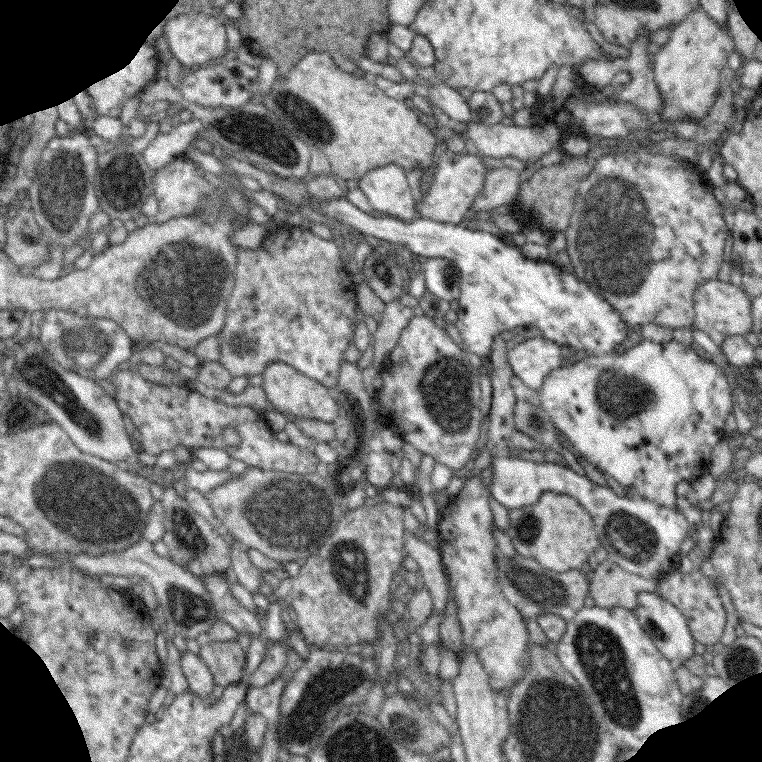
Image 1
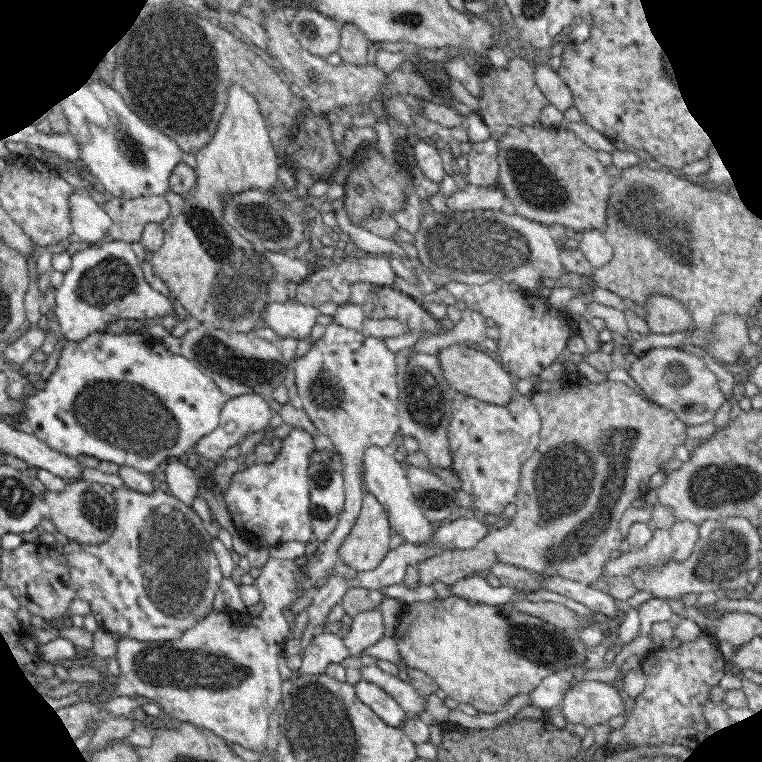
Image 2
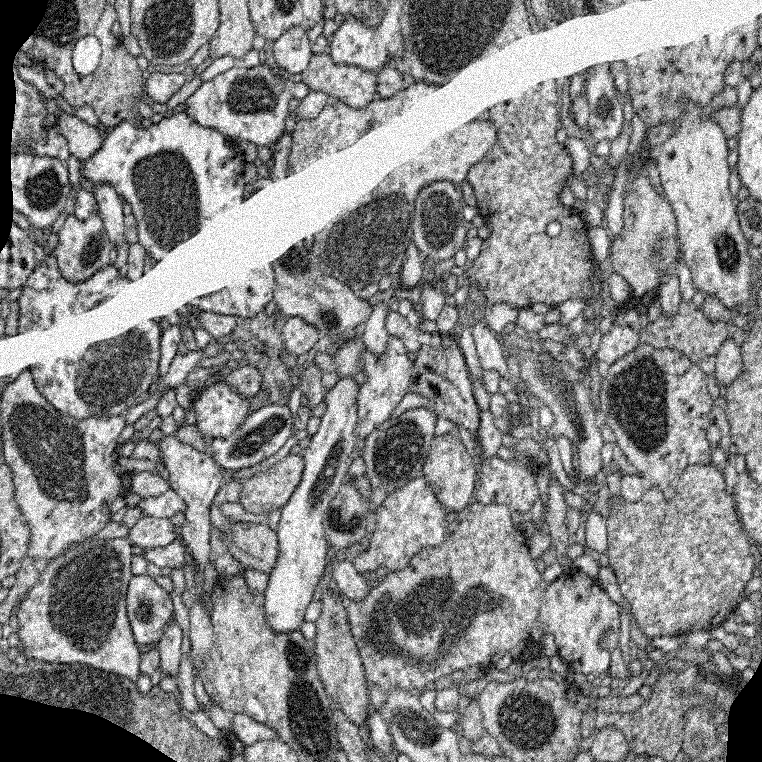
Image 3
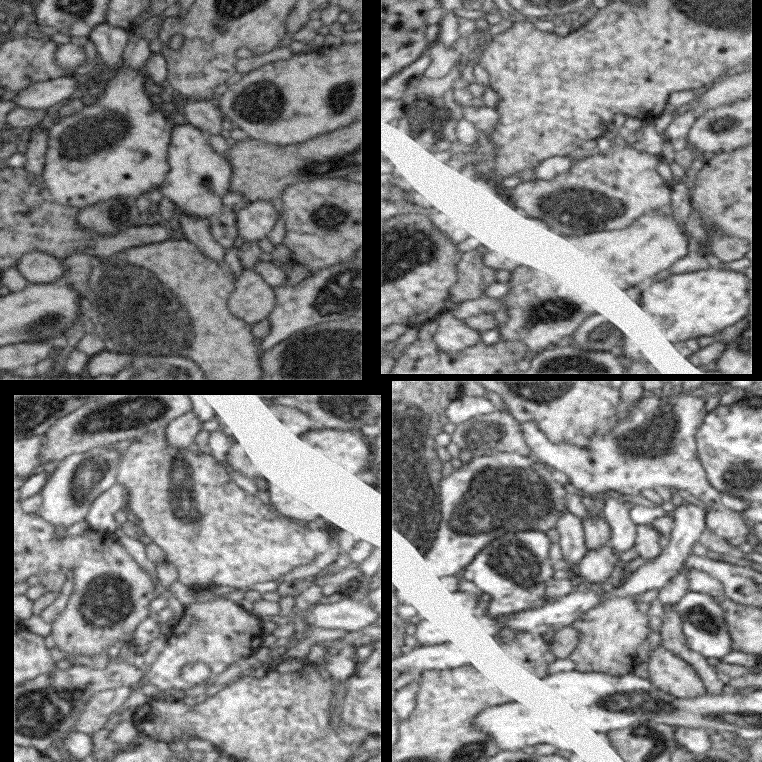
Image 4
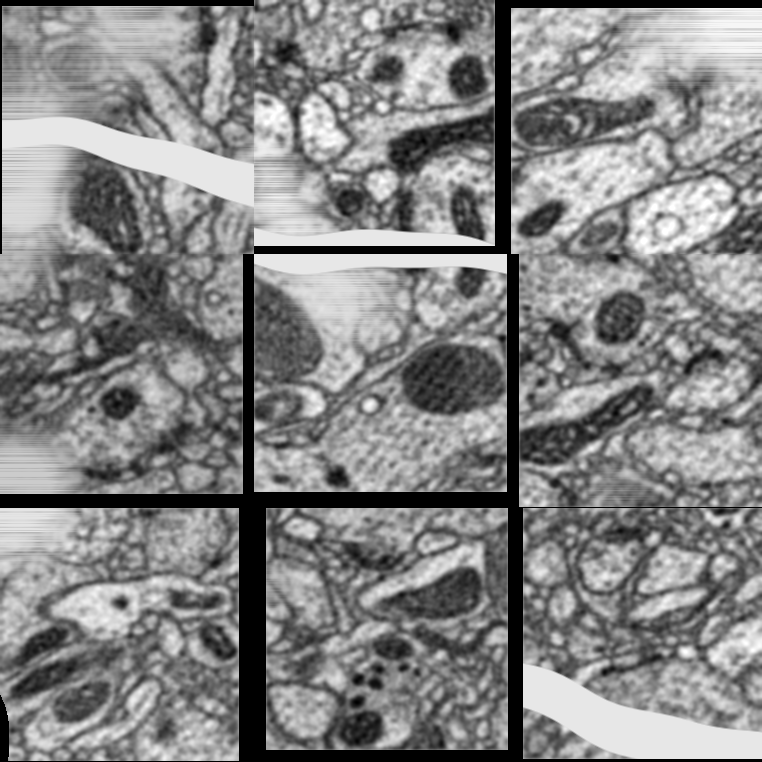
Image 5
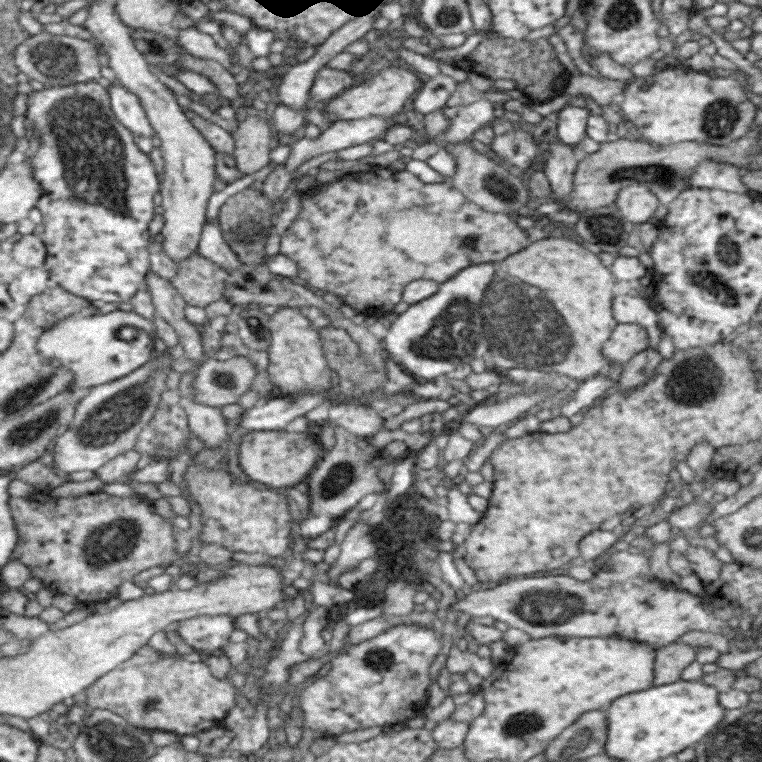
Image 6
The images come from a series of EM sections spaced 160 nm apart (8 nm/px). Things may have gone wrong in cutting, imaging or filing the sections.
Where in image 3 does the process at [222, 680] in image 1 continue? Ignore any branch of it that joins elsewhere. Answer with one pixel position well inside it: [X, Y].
[691, 333]

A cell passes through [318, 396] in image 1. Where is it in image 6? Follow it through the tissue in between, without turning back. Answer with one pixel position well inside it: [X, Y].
[276, 459]

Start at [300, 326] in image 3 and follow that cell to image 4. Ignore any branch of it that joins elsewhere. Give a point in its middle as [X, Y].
[35, 267]

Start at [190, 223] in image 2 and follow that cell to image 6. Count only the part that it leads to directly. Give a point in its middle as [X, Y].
[549, 308]

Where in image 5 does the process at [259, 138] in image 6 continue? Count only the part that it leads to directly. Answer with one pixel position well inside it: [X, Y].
[179, 540]

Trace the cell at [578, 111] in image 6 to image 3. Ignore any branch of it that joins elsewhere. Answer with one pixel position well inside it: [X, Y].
[249, 106]

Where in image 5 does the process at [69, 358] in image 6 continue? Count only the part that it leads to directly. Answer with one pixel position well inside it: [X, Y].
[104, 611]

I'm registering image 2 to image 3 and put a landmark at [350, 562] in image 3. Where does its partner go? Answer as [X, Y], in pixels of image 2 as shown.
[480, 520]

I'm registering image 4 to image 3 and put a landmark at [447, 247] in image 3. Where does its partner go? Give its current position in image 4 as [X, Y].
[539, 2]

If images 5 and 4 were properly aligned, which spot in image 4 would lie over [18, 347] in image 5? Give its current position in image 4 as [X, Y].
[293, 623]

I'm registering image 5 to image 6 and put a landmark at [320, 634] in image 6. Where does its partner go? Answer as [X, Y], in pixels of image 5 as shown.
[50, 384]

